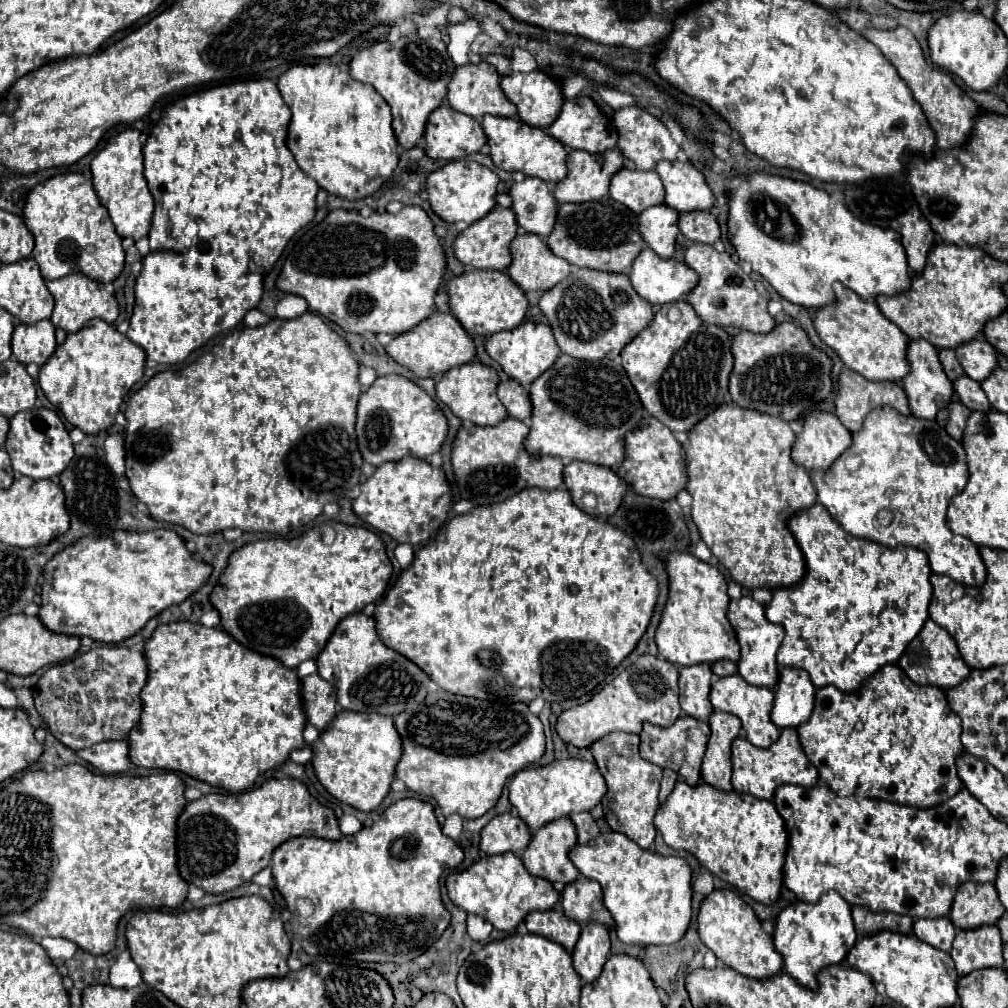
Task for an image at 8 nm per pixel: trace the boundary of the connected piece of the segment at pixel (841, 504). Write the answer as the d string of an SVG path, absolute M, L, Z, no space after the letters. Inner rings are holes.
M891 408L871 412L865 418L863 430L853 432L851 448L845 450L827 472L811 472L811 480L817 490L817 500L821 490L821 504L843 526L845 532L885 544L887 548L909 546L923 550L929 556L929 566L935 574L949 576L959 584L981 586L985 582L985 564L979 548L969 538L957 536L951 532L951 528L947 528L945 512L949 500L957 496L957 492L965 490L965 484L969 482L969 468L963 444L951 438L937 422L905 416Z

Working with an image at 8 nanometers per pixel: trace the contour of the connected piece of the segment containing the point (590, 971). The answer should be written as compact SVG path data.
M599 922L583 924L581 936L573 950L573 966L583 982L593 982L603 972L603 966L611 954L609 932Z

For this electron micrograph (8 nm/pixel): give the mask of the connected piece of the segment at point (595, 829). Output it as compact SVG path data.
M589 812L571 814L571 820L577 824L577 836L579 836L581 844L589 844L589 840L595 840L601 834L599 824L595 822L595 818Z

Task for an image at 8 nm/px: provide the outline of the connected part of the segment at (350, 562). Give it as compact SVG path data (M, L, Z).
M327 520L297 538L261 540L235 550L211 600L221 614L221 626L237 642L259 654L277 658L287 664L287 668L297 668L297 664L317 658L317 652L321 652L325 640L329 640L329 632L333 632L345 616L361 612L369 602L379 602L385 596L391 574L393 566L379 534L363 526Z

